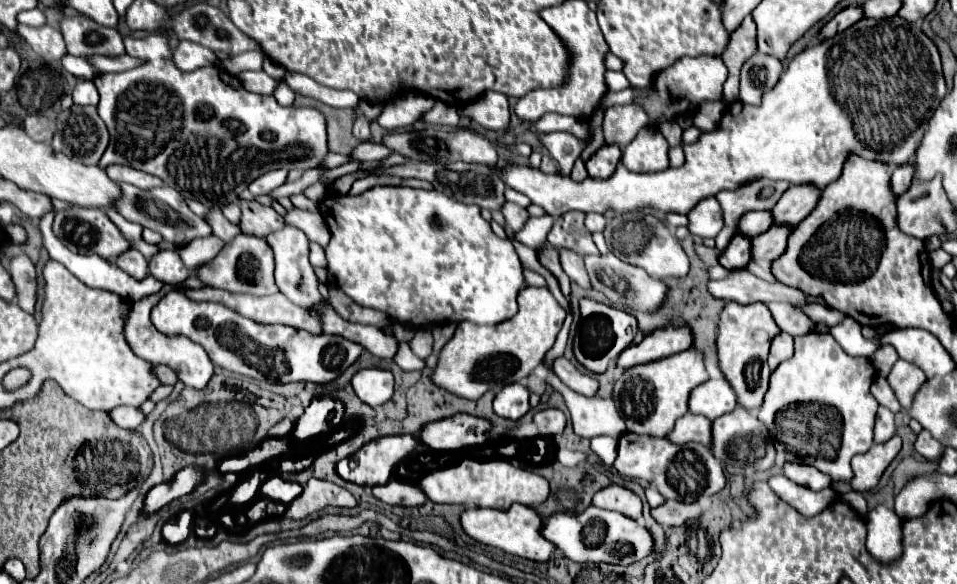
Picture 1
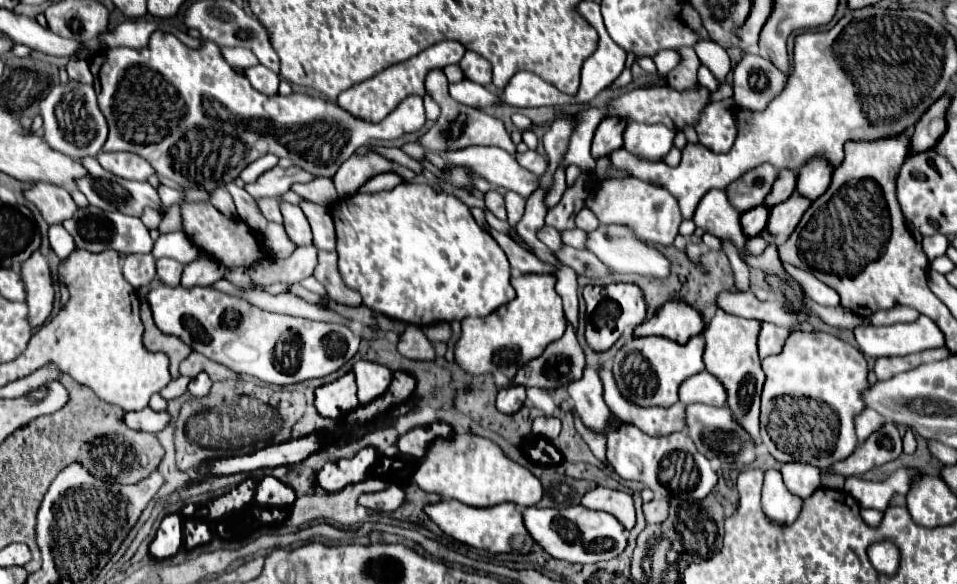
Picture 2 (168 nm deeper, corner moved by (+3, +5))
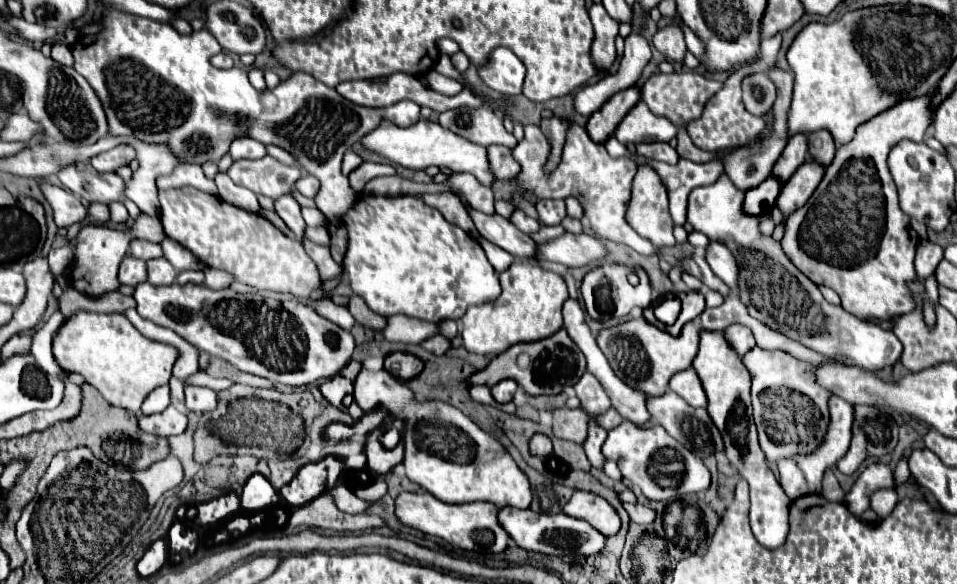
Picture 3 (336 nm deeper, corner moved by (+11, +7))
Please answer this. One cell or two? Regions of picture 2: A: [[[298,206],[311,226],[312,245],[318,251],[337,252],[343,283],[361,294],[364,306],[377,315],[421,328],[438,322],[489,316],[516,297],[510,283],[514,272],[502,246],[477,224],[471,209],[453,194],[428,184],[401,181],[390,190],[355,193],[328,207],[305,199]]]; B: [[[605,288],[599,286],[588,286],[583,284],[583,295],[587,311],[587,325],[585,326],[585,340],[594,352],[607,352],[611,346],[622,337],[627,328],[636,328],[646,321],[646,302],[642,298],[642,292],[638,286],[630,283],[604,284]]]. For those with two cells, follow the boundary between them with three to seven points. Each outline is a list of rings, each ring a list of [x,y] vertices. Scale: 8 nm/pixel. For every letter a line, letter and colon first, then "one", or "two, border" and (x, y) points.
A: two, border (328, 207), (328, 212), (333, 222), (336, 250)
B: one

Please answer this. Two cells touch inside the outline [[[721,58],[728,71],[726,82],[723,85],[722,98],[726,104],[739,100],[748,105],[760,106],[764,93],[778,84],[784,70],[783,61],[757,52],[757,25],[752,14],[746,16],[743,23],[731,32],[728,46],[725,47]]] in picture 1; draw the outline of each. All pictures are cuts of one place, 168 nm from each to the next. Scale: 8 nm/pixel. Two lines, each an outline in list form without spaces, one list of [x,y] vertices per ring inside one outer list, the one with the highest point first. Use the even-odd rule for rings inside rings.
[[[751,15],[743,19],[731,32],[728,46],[721,55],[724,65],[727,67],[728,75],[723,85],[723,98],[726,104],[739,100],[739,79],[741,68],[746,60],[757,52],[757,25]]]
[[[756,52],[744,62],[739,79],[739,101],[760,106],[764,93],[778,84],[783,72],[783,61]]]

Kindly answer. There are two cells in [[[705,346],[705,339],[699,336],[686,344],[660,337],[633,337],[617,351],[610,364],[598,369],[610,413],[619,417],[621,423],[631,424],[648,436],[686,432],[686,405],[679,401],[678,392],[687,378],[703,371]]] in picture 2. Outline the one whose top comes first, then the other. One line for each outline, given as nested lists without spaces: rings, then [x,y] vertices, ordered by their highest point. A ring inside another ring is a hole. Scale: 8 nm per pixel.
[[[699,336],[690,339],[686,344],[660,337],[633,337],[610,361],[619,392],[626,401],[633,402],[633,405],[639,406],[640,409],[673,406],[679,401],[678,392],[681,384],[687,378],[703,371],[702,356],[705,346],[705,339]]]
[[[607,363],[598,369],[604,386],[604,399],[610,413],[619,417],[621,423],[631,424],[648,436],[660,437],[676,432],[686,432],[686,405],[677,401],[673,406],[660,406],[640,409],[633,402],[626,401],[618,390],[614,380],[611,364]]]

